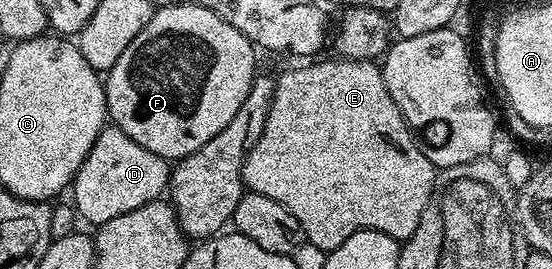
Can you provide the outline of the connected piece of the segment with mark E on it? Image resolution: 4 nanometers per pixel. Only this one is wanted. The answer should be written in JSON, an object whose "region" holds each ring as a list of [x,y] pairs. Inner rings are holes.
{"region":[[[321,58],[319,61],[309,62],[312,63],[309,67],[296,67],[293,71],[288,71],[284,76],[279,76],[276,79],[274,98],[268,110],[262,135],[258,137],[258,141],[244,158],[242,177],[245,188],[254,193],[262,193],[262,197],[270,197],[270,201],[278,201],[278,205],[290,209],[290,213],[294,213],[294,218],[298,220],[298,225],[302,225],[305,240],[318,245],[318,249],[322,249],[325,253],[338,249],[338,245],[342,245],[342,241],[346,241],[346,237],[359,231],[381,231],[398,241],[409,239],[414,233],[414,229],[418,229],[418,221],[430,201],[432,188],[436,185],[438,169],[424,156],[416,136],[408,128],[404,115],[390,97],[390,93],[386,89],[383,70],[370,59],[331,58]]]}

